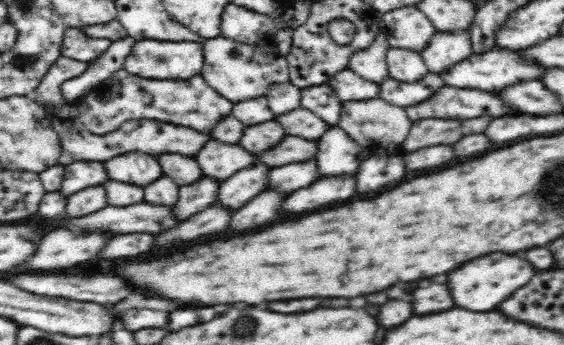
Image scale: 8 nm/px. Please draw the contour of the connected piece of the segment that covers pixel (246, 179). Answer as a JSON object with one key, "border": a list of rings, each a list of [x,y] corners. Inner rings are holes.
{"border":[[[265,164],[237,172],[229,180],[221,182],[219,202],[225,204],[227,208],[245,206],[249,200],[253,200],[253,196],[257,196],[267,188],[267,174],[269,174],[269,166]]]}

